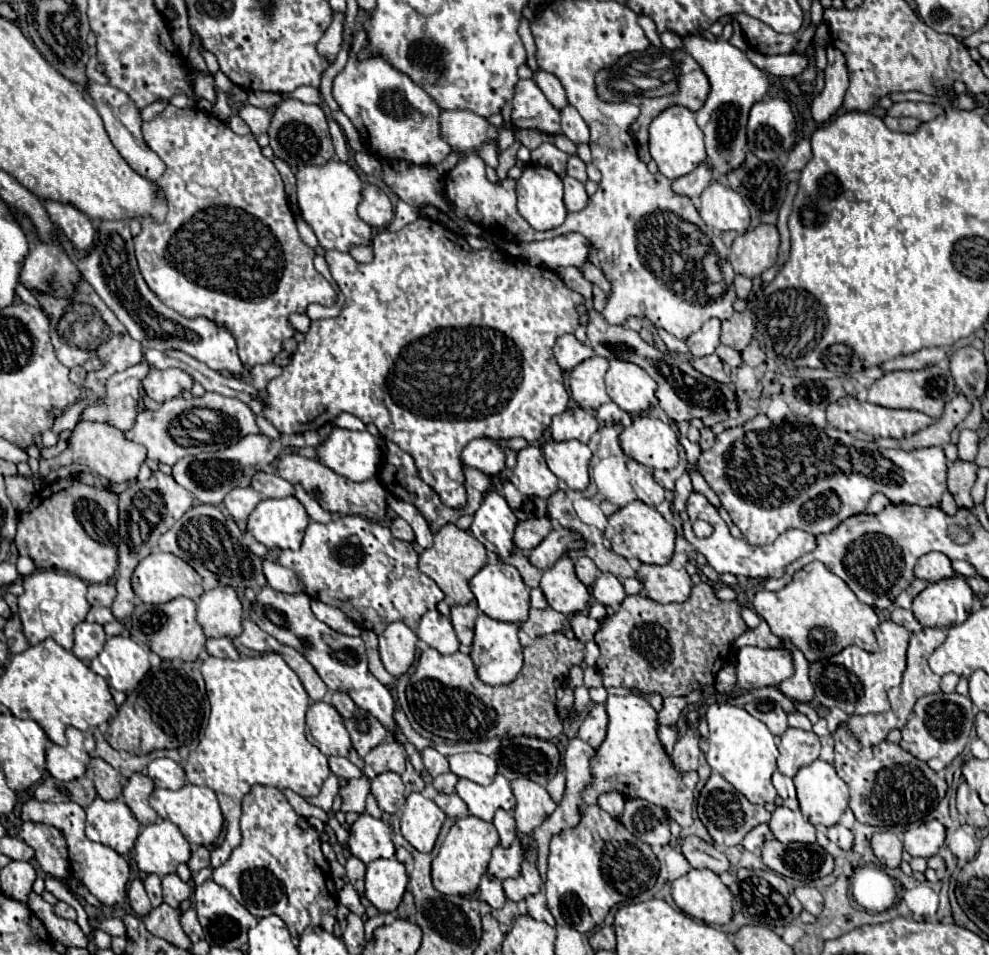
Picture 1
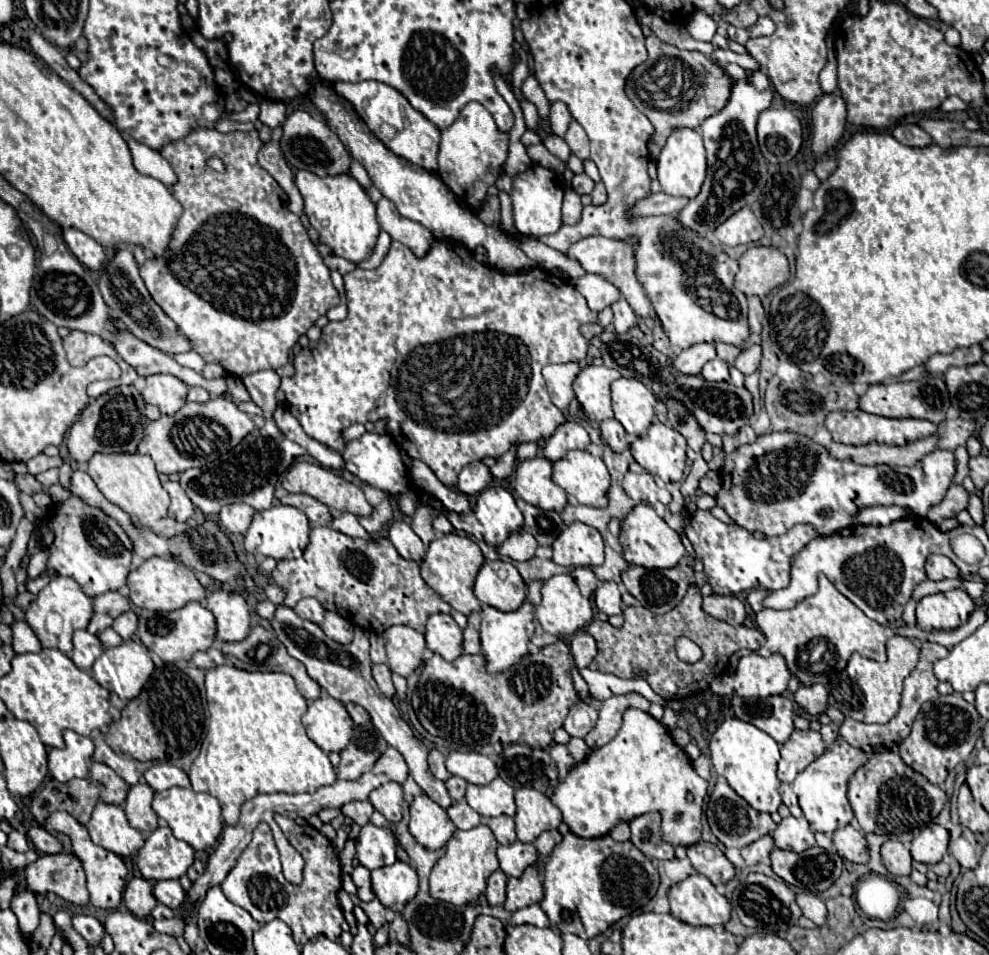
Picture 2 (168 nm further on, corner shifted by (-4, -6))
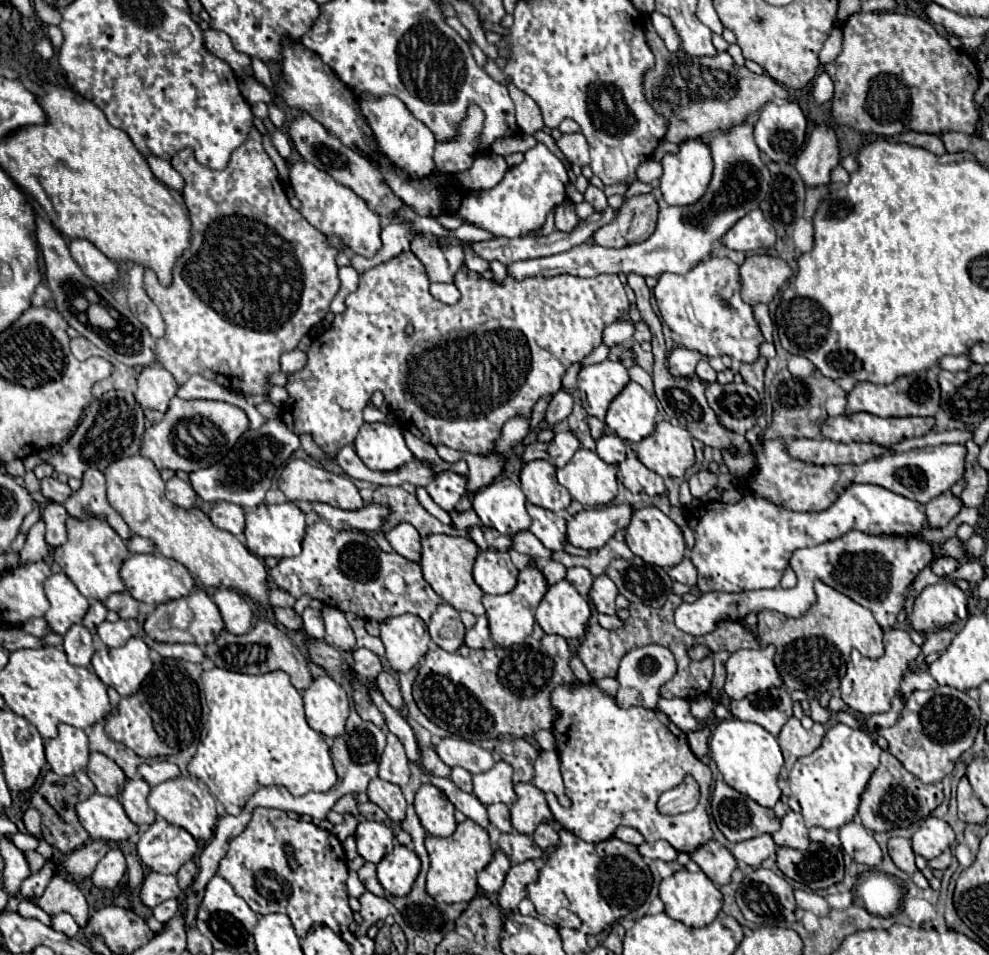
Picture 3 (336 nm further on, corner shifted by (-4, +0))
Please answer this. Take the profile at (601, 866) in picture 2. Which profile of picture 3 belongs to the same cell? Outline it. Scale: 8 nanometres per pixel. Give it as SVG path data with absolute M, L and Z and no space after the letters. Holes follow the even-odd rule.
M562 829L560 845L546 859L536 883L528 887L528 897L532 899L536 911L548 917L550 923L554 923L556 927L570 927L586 935L598 935L602 929L606 929L614 921L636 911L646 901L650 889L652 889L652 873L648 865L644 863L642 855L636 851L636 845L624 843L616 837L610 837L600 843L586 843L574 833Z

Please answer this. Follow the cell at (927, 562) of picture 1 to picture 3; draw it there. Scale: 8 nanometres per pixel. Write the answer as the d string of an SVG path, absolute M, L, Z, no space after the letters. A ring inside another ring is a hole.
M938 557L934 563L932 563L932 571L938 575L938 577L944 577L948 573L952 573L960 563L952 557Z

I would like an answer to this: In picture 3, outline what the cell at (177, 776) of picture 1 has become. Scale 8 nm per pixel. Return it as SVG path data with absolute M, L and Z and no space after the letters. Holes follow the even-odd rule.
M154 761L154 763L142 763L138 767L138 773L146 779L146 783L150 787L156 787L168 779L176 779L180 777L180 769L174 763L168 761Z

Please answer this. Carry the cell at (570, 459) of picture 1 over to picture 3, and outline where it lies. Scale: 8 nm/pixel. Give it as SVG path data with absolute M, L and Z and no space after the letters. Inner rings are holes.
M580 447L574 457L558 469L558 483L564 485L572 499L582 505L608 505L616 493L618 465L604 463L594 451Z

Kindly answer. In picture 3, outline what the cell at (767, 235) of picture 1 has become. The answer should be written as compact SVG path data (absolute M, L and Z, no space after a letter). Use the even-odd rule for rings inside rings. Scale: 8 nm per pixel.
M754 253L740 265L742 299L748 305L770 303L790 277L792 269L784 259L766 253Z

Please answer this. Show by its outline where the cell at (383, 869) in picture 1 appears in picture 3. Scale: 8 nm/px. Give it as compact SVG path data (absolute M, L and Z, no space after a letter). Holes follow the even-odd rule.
M396 843L396 847L376 865L378 881L390 895L408 895L420 871L420 859L414 851Z

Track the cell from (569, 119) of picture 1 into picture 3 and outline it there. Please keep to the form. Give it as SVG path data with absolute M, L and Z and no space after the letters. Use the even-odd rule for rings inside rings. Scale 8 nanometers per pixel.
M564 133L558 139L558 147L562 153L568 157L570 163L576 165L588 165L590 163L590 153L588 153L588 141L584 139L582 133Z

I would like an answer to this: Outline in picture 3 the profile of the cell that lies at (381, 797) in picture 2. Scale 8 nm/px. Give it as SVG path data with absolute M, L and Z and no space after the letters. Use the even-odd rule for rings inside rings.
M374 777L368 785L368 797L376 803L392 821L402 821L406 815L406 799L398 785Z

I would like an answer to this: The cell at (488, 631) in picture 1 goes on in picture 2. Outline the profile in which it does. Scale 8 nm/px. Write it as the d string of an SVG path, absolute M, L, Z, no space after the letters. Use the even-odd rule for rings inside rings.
M526 599L518 611L498 611L496 607L482 605L482 651L488 659L488 671L498 673L512 667L528 653L528 643L534 635L534 605Z

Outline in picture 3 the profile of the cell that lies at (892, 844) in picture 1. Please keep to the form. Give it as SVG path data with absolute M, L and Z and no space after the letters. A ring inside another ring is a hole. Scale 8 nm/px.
M892 837L888 841L888 853L894 861L896 867L900 867L902 871L906 871L908 875L912 875L916 871L916 863L914 863L914 851L910 845L910 839L902 839L902 837Z

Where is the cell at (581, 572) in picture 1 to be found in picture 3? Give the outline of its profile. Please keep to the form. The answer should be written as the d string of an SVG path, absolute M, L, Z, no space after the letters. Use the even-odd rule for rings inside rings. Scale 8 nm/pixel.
M570 567L566 579L578 589L580 595L588 597L588 591L592 587L592 575L590 575L590 571L586 567Z

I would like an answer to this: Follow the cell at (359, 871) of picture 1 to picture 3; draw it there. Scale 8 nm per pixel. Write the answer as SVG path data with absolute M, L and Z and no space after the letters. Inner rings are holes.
M366 863L364 867L360 867L358 869L358 877L360 877L360 881L364 883L364 887L370 893L374 893L378 897L384 897L384 889L382 889L382 885L376 879L376 865L374 863Z

